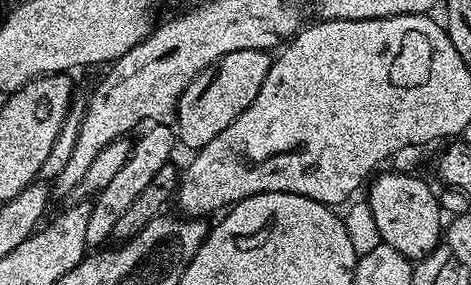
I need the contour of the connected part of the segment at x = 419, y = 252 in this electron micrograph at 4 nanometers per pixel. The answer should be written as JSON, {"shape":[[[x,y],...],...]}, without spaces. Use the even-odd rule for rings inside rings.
{"shape":[[[382,172],[367,185],[366,203],[374,213],[381,241],[394,246],[398,254],[415,262],[430,254],[442,242],[442,209],[437,189],[432,189],[426,181],[416,176],[407,176],[404,172]]]}

